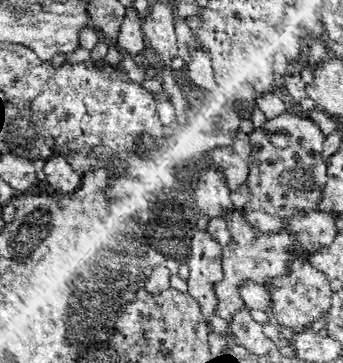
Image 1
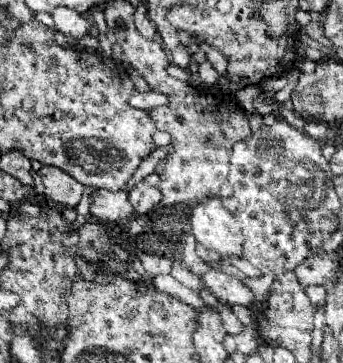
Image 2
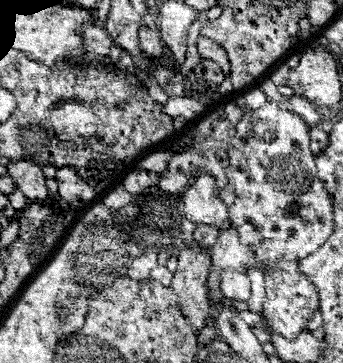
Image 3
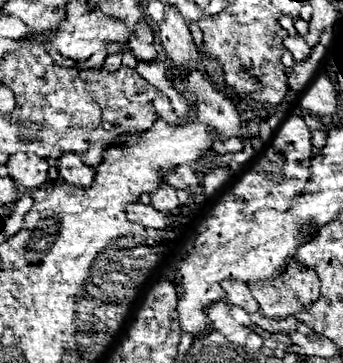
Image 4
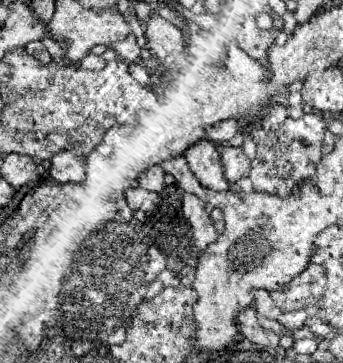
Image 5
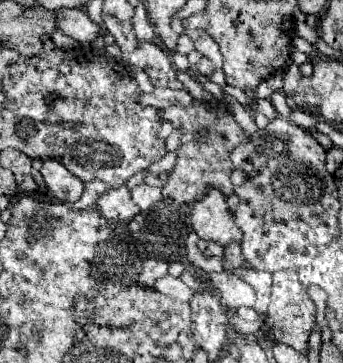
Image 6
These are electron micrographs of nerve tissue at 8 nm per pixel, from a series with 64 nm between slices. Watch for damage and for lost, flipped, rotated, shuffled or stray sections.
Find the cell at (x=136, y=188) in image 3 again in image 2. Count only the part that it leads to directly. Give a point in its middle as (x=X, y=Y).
(x=145, y=197)

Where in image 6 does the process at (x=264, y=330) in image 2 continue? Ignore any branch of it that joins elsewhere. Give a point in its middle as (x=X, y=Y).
(x=291, y=320)

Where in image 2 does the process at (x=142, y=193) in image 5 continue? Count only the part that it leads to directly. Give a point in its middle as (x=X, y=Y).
(x=107, y=206)

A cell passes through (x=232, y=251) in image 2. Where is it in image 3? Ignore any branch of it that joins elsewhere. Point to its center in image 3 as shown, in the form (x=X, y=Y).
(x=203, y=207)

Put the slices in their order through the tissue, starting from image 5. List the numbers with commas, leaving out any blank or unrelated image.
5, 4, 1, 3, 6, 2

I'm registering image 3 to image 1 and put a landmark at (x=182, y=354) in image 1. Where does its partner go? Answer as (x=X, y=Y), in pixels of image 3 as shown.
(x=165, y=344)

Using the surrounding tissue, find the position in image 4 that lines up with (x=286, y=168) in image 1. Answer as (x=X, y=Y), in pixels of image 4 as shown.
(x=269, y=164)

